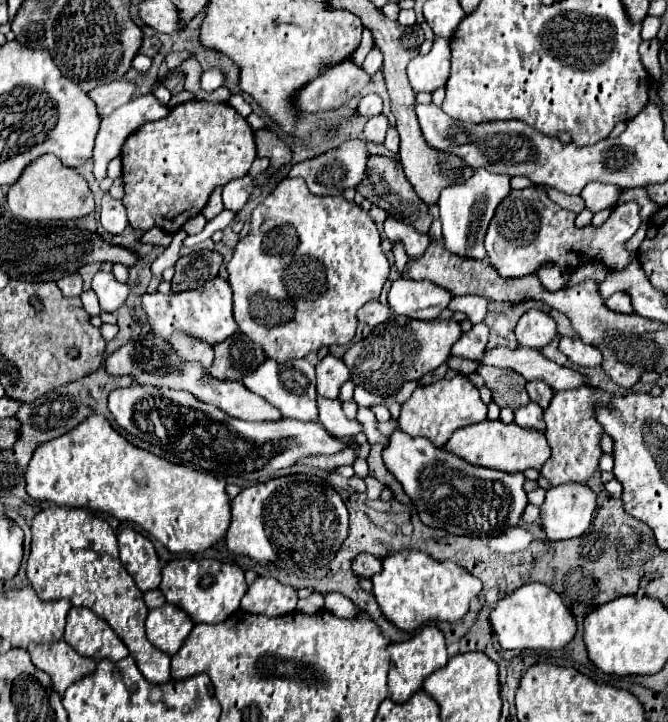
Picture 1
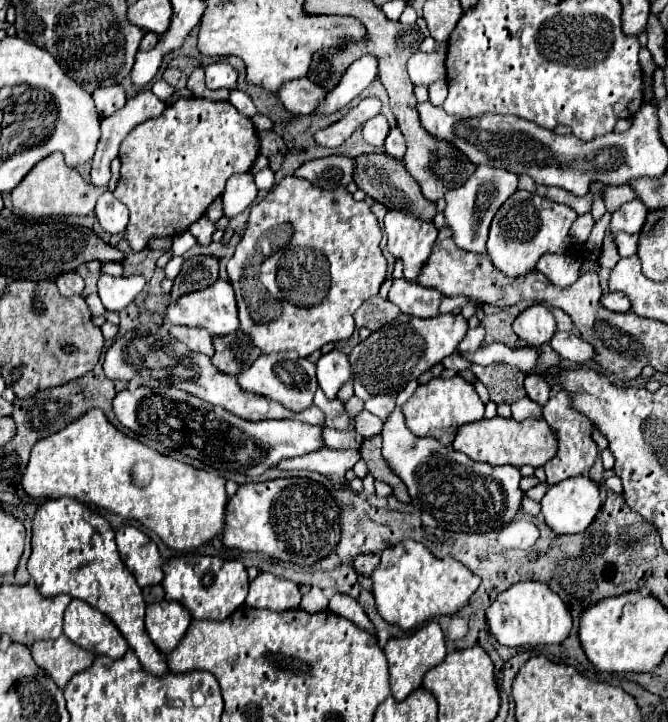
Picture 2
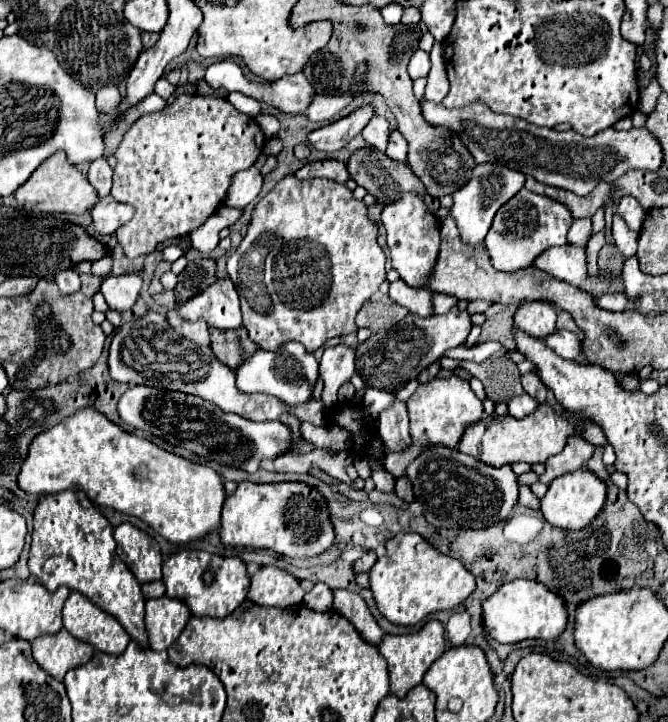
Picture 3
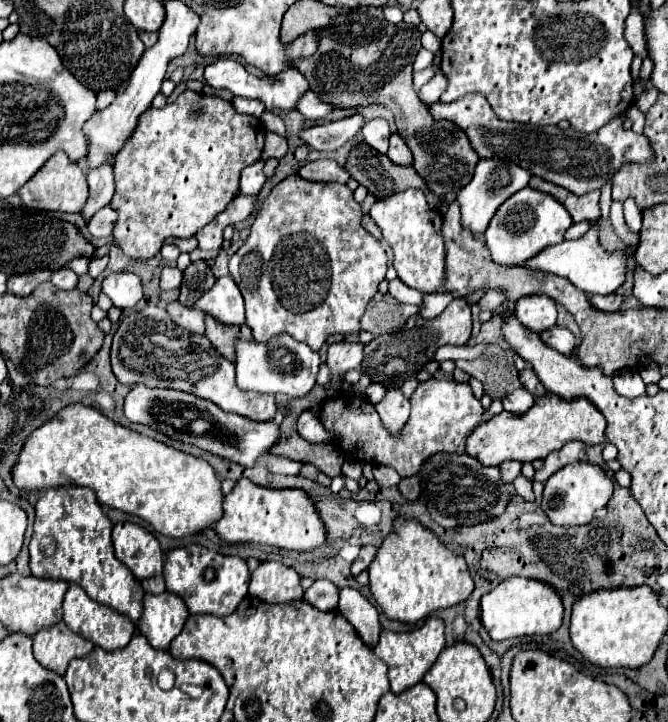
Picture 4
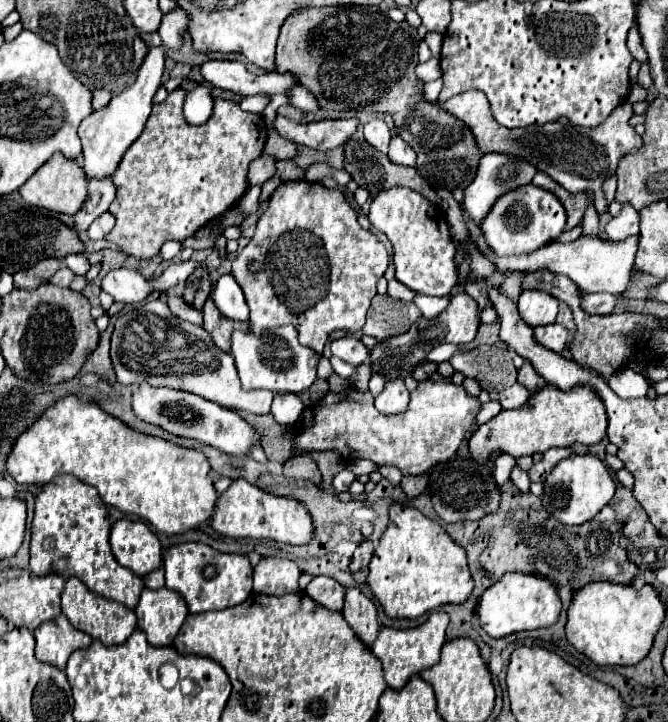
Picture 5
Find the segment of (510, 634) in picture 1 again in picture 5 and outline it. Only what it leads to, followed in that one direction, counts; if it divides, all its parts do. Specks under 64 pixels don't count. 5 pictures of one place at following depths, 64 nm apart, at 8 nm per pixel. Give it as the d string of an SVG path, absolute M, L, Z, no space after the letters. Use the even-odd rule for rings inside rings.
M508 572L482 594L476 614L478 614L480 626L492 638L504 638L514 632L548 628L558 622L560 610L562 610L562 602L558 598L558 592L546 578L534 576L534 574Z

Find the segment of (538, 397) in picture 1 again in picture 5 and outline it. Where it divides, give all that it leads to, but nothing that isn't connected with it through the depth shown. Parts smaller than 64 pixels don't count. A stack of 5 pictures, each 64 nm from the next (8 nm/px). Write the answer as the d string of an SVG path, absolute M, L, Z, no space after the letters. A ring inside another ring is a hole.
M526 362L520 370L518 370L518 382L524 384L528 388L528 392L538 392L540 388L546 386L546 382L536 374L536 370L532 368L530 362Z

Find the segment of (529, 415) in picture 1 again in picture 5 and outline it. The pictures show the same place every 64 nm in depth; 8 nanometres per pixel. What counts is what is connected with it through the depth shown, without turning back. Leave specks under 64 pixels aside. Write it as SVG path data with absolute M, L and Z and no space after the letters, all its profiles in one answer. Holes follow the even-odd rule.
M514 384L500 394L500 406L504 410L522 408L524 404L528 404L528 400L530 400L530 392L522 384Z

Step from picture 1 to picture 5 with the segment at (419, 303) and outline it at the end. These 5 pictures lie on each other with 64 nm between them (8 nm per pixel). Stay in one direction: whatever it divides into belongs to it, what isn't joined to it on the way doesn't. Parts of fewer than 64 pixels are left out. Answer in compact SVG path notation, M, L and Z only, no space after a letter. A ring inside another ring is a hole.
M390 280L390 282L388 282L388 294L390 294L392 298L404 300L404 302L412 302L414 296L416 296L410 288L406 288L406 286L404 286L402 282L398 282L398 280Z

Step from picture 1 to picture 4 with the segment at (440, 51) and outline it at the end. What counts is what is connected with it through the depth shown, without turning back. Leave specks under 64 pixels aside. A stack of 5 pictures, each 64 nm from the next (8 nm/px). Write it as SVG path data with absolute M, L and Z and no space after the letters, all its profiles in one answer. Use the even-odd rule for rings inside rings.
M423 47L418 51L418 56L416 56L416 60L414 60L414 72L422 72L422 70L426 70L428 66L432 64L432 52L428 52L428 50L424 50Z

